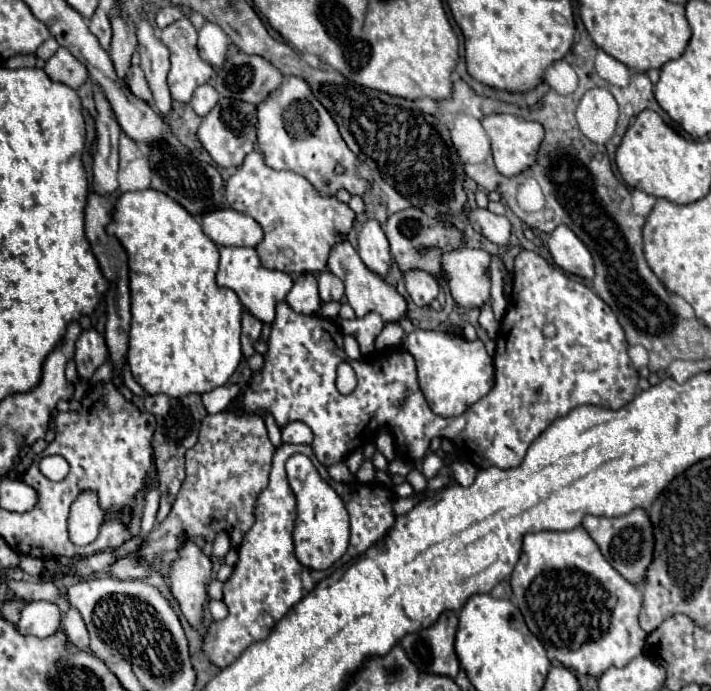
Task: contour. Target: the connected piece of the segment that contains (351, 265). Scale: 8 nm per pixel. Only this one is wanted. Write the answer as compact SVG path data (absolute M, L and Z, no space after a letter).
M345 240L345 242L339 242L339 244L335 246L335 250L329 254L327 270L329 270L331 274L335 274L337 278L341 278L341 282L345 284L345 298L347 298L347 302L351 304L351 308L355 310L355 314L357 314L359 318L365 316L365 314L369 314L369 312L377 312L377 314L383 318L383 322L397 322L397 320L405 314L407 304L405 304L403 296L401 296L391 284L387 284L381 276L373 274L373 272L361 262L357 250L355 250L347 240Z

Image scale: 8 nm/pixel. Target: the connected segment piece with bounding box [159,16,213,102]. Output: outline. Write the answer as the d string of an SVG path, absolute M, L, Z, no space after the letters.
M183 16L169 24L169 28L163 28L159 38L171 52L171 70L167 76L171 96L177 102L189 102L193 90L213 76L213 68L199 58L197 30L191 20Z

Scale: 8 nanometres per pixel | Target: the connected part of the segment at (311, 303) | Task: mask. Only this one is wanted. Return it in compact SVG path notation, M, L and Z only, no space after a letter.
M301 274L295 278L293 288L285 296L285 302L299 314L317 314L321 308L321 298L317 292L315 274Z

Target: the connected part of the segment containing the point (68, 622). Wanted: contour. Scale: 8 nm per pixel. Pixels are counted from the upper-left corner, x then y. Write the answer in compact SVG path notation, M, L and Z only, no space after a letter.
M71 608L65 614L65 618L61 620L61 626L63 626L65 634L67 634L67 640L73 646L77 646L79 650L87 650L87 646L89 646L89 634L87 634L87 628L83 624L81 614L75 608Z

